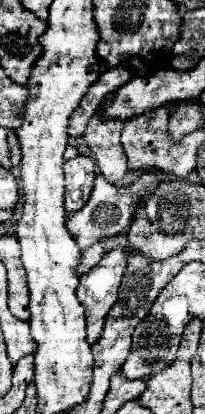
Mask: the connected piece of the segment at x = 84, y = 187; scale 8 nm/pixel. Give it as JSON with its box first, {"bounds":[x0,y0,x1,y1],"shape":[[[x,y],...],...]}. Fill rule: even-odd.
{"bounds":[65,156,95,212],"shape":[[[75,156],[65,162],[65,210],[79,212],[89,200],[95,180],[95,160],[91,156]]]}

